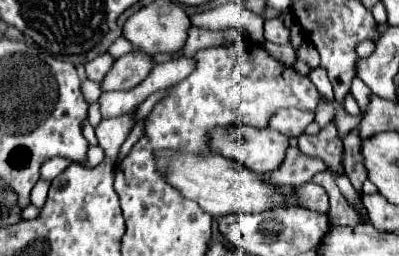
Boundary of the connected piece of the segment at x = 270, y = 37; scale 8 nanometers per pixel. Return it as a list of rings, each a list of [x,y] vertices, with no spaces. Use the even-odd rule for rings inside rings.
[[[267,19],[265,21],[265,39],[271,43],[287,43],[289,41],[289,29],[285,27],[283,19]]]

